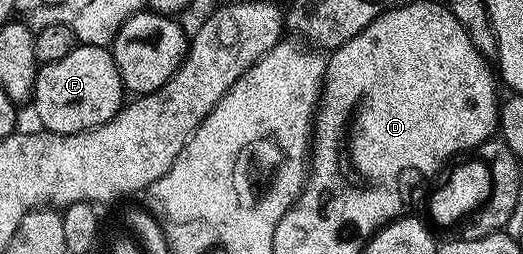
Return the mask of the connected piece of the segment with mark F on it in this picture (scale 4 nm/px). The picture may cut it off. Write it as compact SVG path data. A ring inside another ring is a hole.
M75 44L73 53L38 70L32 106L47 133L87 133L113 119L123 104L120 71L115 69L113 52L107 46Z

